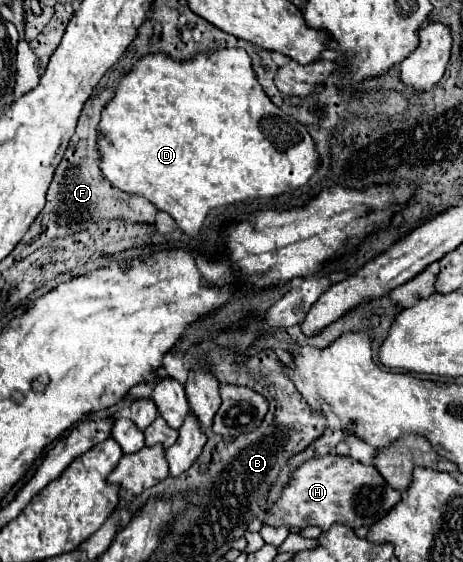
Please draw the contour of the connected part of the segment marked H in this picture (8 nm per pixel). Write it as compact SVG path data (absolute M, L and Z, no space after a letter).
M326 454L306 460L292 472L278 502L266 510L264 524L298 528L318 526L324 532L334 524L360 528L378 522L398 500L400 492L390 488L374 466L366 466L350 456Z

